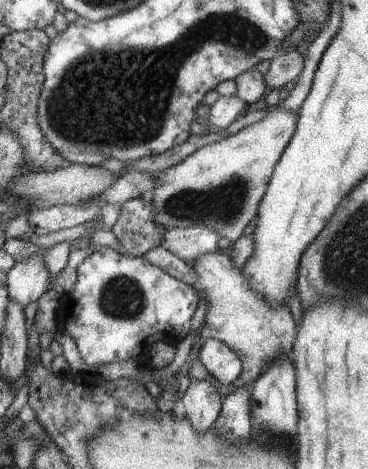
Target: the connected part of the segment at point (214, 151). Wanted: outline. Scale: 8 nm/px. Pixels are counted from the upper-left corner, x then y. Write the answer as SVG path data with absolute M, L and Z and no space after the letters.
M277 106L270 108L268 115L260 122L240 130L238 134L229 135L226 139L197 149L179 164L158 174L154 189L149 196L154 208L154 223L164 229L188 229L196 224L203 225L212 231L217 231L225 245L236 243L252 218L256 216L276 164L281 160L286 146L290 143L298 120L297 113L278 109Z

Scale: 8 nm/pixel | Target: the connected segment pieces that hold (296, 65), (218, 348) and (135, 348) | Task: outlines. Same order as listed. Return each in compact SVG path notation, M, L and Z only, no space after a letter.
M291 48L280 52L270 60L270 70L263 76L267 89L281 90L284 84L298 79L303 67L302 49Z
M206 339L198 357L208 369L210 377L223 385L234 383L243 372L240 358L225 344Z
M102 247L100 250L96 250L96 252L90 254L90 256L80 264L77 271L78 281L74 289L69 293L70 296L68 296L68 302L66 302L66 304L68 304L68 318L71 316L72 320L68 320L69 325L67 328L66 322L60 322L58 326L60 326L62 330L66 329L70 333L74 342L78 345L80 357L84 360L85 364L92 367L102 367L119 361L135 361L141 353L149 353L153 344L163 341L177 345L190 333L192 318L196 310L198 310L200 301L199 293L192 285L184 284L184 282L176 280L174 276L170 276L170 274L166 274L164 270L160 270L160 268L154 266L154 264L148 263L144 257L126 257L109 247Z

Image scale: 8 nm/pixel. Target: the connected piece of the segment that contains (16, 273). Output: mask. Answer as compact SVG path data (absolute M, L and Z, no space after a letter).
M34 254L28 260L14 264L7 273L9 298L26 307L37 302L47 291L51 272L44 263L42 254Z

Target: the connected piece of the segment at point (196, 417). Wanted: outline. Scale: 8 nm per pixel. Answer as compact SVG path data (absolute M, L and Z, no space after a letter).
M209 377L205 380L189 380L180 396L187 418L200 430L210 428L216 423L223 404L222 396L216 386L213 386L214 381L208 379Z

